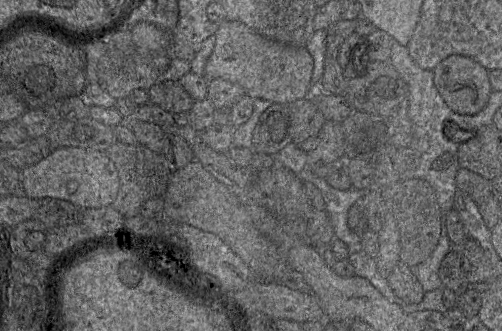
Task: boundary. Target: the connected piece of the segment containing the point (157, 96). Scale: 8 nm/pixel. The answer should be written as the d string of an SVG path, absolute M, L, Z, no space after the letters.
M160 80L148 91L152 105L173 113L189 113L195 102L179 81Z

